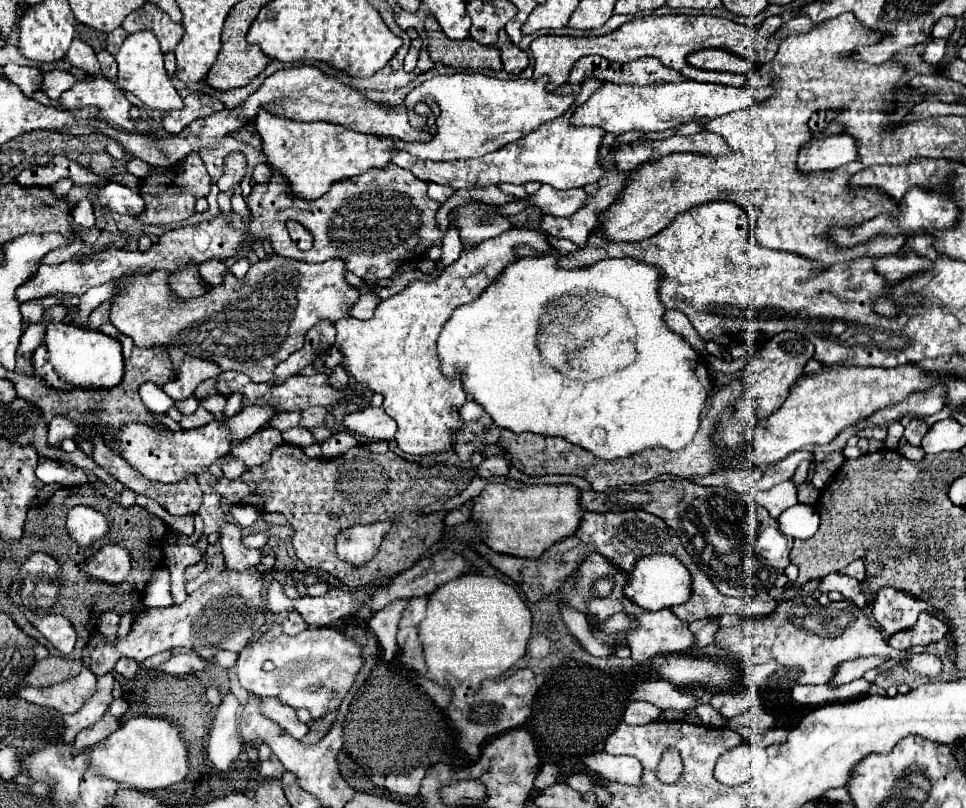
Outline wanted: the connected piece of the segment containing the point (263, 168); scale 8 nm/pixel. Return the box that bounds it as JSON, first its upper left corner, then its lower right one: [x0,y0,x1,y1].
[253,164,272,183]

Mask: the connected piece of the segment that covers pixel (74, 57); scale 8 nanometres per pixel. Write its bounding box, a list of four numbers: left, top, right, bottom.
[68,39,100,77]

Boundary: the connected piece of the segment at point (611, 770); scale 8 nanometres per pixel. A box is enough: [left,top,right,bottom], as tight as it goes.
[584,751,642,787]

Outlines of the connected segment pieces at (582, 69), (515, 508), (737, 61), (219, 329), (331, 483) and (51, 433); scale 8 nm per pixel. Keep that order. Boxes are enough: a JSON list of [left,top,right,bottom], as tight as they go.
[[570,57,684,85],[472,483,582,559],[686,49,754,75],[110,253,360,383],[212,443,510,589],[48,417,78,447]]

